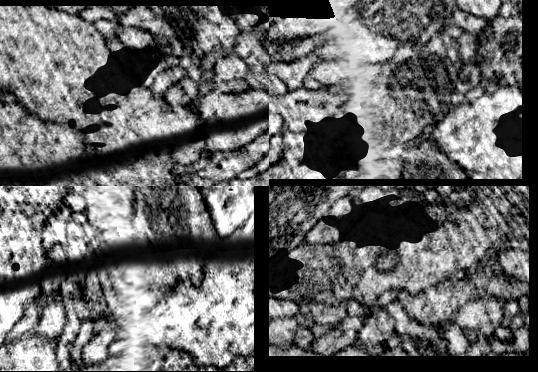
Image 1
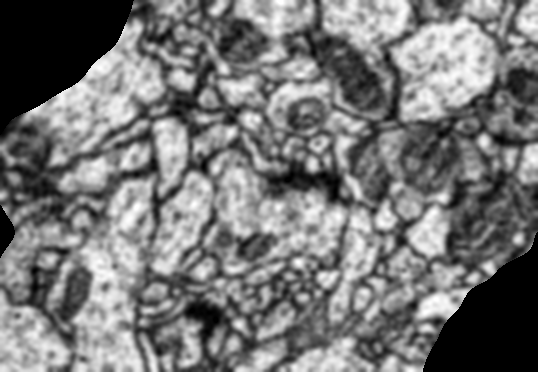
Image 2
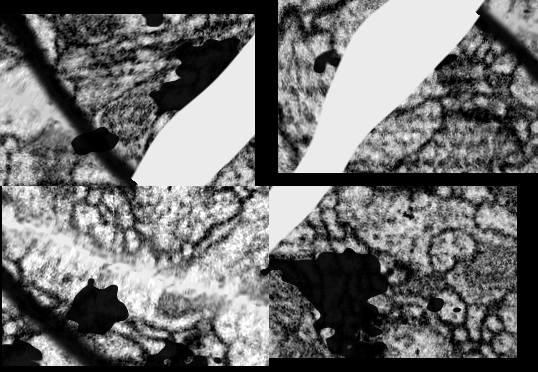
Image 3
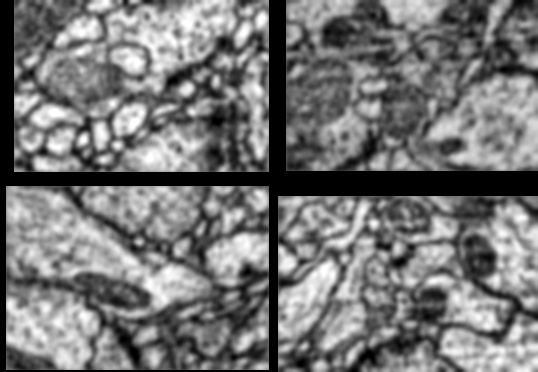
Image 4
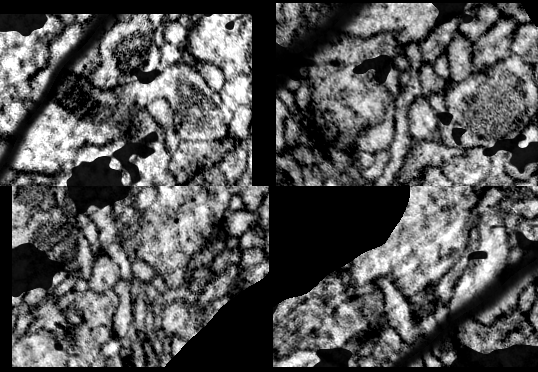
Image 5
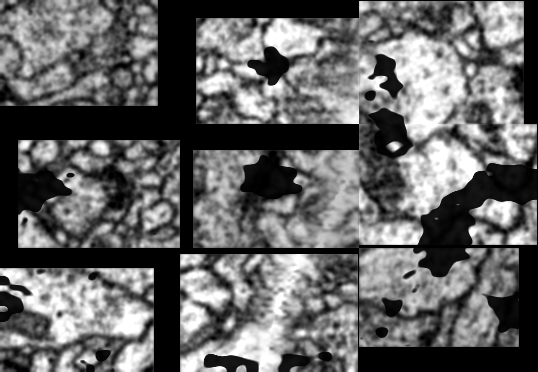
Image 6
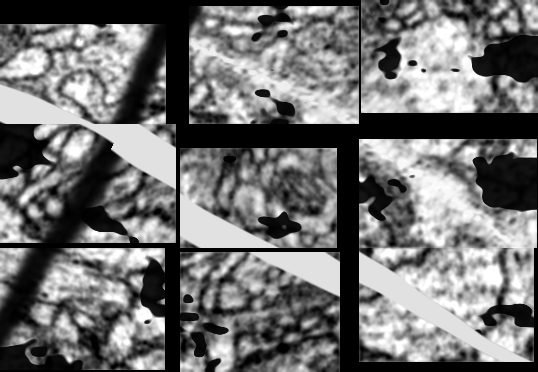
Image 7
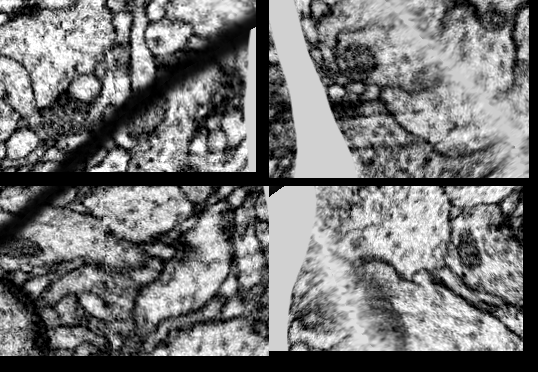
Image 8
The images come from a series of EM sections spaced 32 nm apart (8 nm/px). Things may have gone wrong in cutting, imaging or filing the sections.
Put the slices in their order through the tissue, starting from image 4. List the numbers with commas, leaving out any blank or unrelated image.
4, 3, 8, 5, 7, 6, 2, 1

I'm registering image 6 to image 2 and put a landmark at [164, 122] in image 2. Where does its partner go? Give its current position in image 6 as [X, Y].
[224, 305]

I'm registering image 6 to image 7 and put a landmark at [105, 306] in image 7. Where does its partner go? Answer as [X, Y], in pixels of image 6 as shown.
[115, 337]

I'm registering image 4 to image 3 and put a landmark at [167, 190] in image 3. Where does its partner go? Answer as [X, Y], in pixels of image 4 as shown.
[168, 162]

